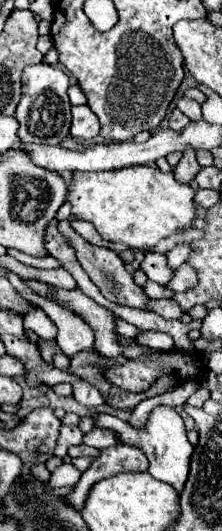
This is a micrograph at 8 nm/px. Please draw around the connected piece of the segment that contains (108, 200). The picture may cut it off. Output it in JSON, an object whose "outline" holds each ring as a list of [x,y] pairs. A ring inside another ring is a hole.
{"outline":[[[142,165],[142,167],[126,167],[116,171],[100,171],[100,173],[74,173],[72,187],[68,191],[68,201],[72,203],[72,213],[78,219],[92,221],[96,231],[110,243],[124,243],[132,251],[150,251],[158,241],[182,233],[194,227],[194,219],[198,217],[198,203],[194,201],[194,187],[180,183],[174,179],[174,173],[162,173],[158,167]]]}

